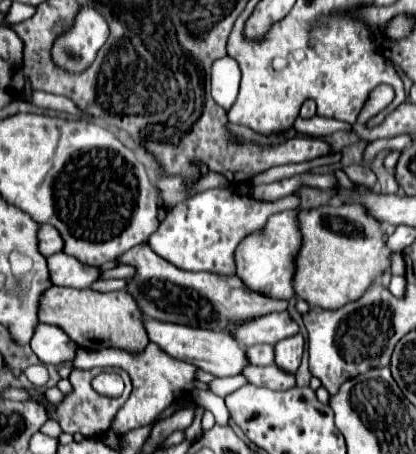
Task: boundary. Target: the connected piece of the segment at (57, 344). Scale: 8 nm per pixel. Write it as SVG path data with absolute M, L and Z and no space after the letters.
M37 324L31 338L31 350L43 364L55 366L59 362L73 360L77 344L73 344L65 332L61 332L61 328L51 324Z

